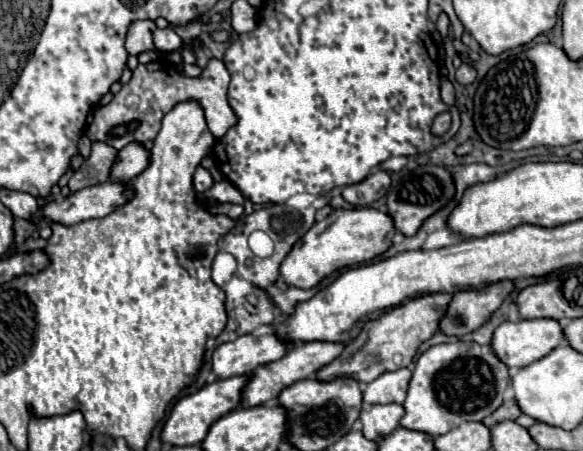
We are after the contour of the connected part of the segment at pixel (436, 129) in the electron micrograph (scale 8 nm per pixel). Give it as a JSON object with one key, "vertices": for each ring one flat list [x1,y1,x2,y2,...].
{"vertices":[[444,111,439,114,433,124,431,125,431,133,435,136,444,135,450,128,451,123,446,123,451,121,451,115,449,111]]}

